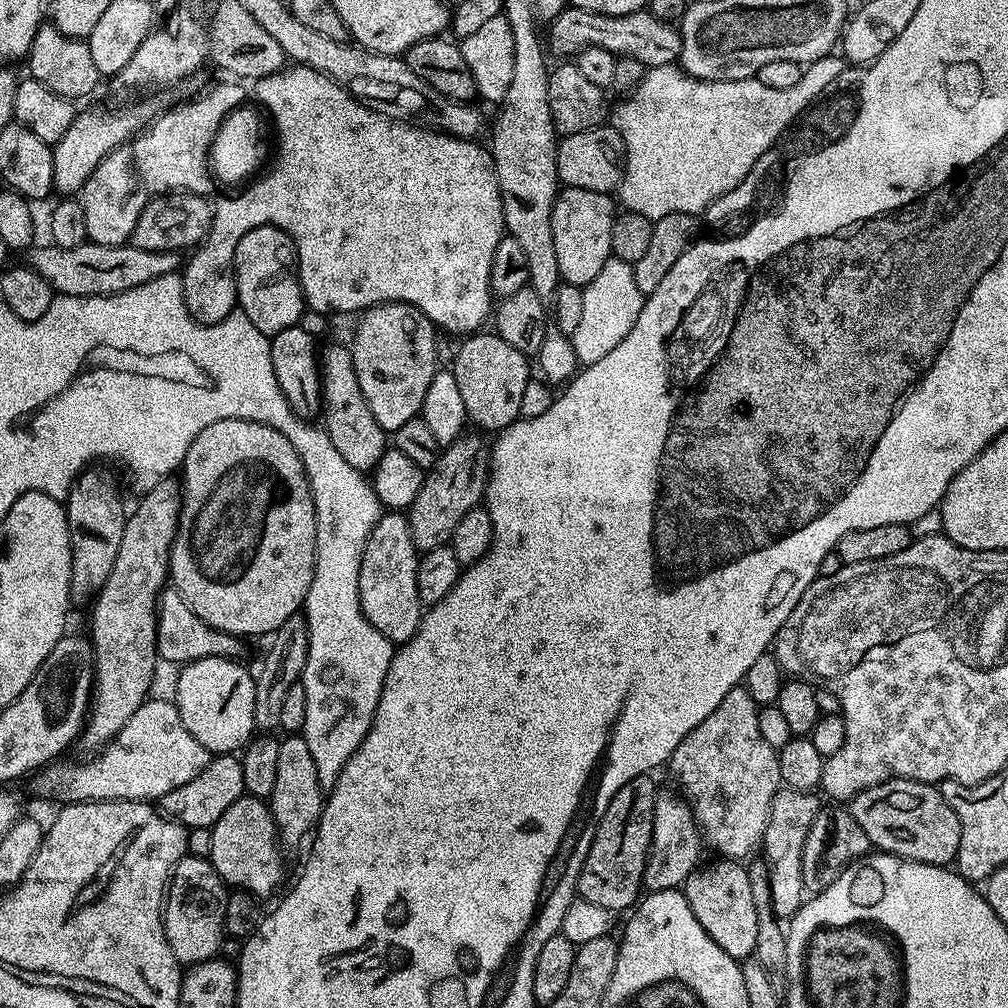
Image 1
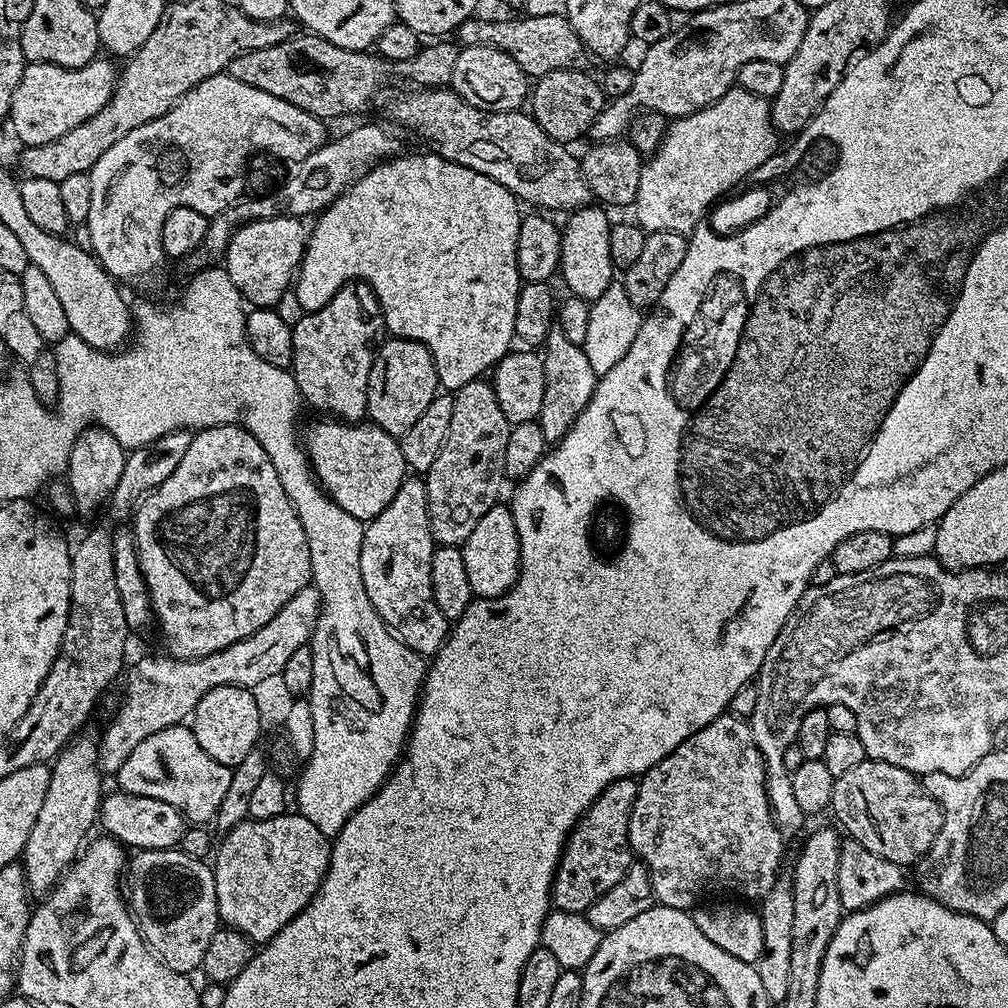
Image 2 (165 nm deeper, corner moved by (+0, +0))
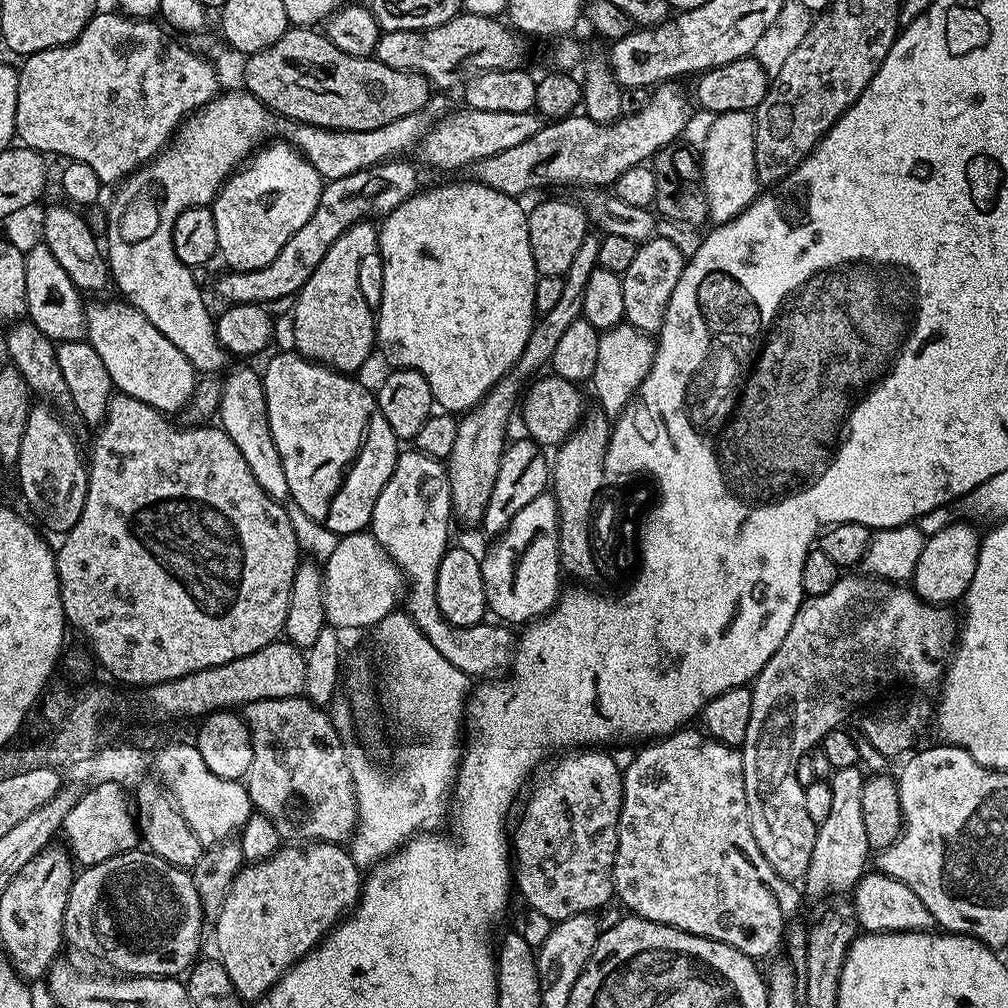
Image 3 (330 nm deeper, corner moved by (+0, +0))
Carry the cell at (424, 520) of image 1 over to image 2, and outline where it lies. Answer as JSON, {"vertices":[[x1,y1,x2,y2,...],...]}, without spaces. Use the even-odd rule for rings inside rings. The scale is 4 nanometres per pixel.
{"vertices":[[487,379,467,380,466,386,455,389,452,401,454,415,450,434,446,434,434,466,423,477,428,491,432,539,440,546,463,545,486,510,501,499,500,487,506,484,506,438,510,438,512,429]]}

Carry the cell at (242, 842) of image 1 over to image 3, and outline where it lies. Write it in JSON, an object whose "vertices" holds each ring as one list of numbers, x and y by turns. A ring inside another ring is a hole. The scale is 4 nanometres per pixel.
{"vertices":[[308,842,303,846,281,846,270,858,245,863,244,867,240,869,240,873,234,878,234,886,230,886,230,894,226,894,226,902,222,902,222,910,214,917,214,924,216,924,216,948,220,951,218,959,220,965,226,970,226,974,230,974,230,982,234,982,234,990,240,995,241,1001,248,1002,249,1000,249,1002,255,1002,262,999,307,952,311,952,320,943,321,939,327,936,356,907,361,891,361,869,358,867,357,861,353,860,351,851,339,844]]}

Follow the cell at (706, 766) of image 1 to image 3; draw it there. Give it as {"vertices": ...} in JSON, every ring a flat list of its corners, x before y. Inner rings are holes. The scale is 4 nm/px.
{"vertices":[[685,726,679,732,671,732,669,736,662,736,645,743,641,747,645,748,629,762,628,768,626,764,623,769,624,793,618,822,618,850,614,854,614,874,612,875,614,896,617,901,621,900,619,903,633,916,640,916,650,922,677,928,686,934,717,940,753,958,768,956,771,952,779,950,780,943,784,940,784,927,788,924,788,915,800,908,801,893,795,883,782,879,774,870,774,866,770,866,770,862,766,862,766,858,754,838,746,802,746,782,742,770,741,753,733,745,718,742,707,732,703,730,695,732,694,729,695,727]]}

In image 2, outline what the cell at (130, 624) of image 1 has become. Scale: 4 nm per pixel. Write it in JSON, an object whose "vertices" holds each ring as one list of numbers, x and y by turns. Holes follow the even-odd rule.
{"vertices":[[77,734,64,745,55,760,51,761,50,786,46,790,46,799,26,846,22,863,28,891,33,897,43,898,55,888,60,877,76,861,89,839,88,831,98,824,102,791,100,792,100,746,97,737]]}

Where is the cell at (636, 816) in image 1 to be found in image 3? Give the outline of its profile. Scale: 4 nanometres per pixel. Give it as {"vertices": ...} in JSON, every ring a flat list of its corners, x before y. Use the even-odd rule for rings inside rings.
{"vertices":[[599,747,568,750,553,759,531,781,527,792,528,801,516,820,516,829,513,827,510,832,515,887,524,895,531,911,546,914,546,918,554,922,574,918,574,914,583,912,599,913,614,896,614,854,618,850,618,822,624,793,621,765,616,765,615,758,608,750]]}

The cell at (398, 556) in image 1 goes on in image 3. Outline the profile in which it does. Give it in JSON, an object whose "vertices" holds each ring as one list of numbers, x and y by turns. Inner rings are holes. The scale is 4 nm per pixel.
{"vertices":[[401,451,396,457,390,482,382,486,382,494,378,494,378,502,374,502,370,525,372,536,404,573,408,617,422,634,426,634,426,638,430,638,438,654,470,678,492,678,503,673,512,663,514,636,508,633,511,631,500,622,481,622,469,628,454,626,444,617,442,610,438,610,436,579,438,566,450,547,448,527,451,524,454,524,454,517,447,467,421,452]]}

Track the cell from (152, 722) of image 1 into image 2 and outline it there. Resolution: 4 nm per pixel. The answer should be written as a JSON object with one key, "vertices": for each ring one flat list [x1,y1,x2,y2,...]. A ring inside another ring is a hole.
{"vertices":[[184,724,158,730,158,734,150,734,150,738,138,742,130,758,126,758,114,773,115,787,119,791,158,798,158,802,170,802,170,806,181,812,192,826,204,826,215,821,231,777,232,768,210,758,206,750,198,746,198,738,194,738,191,727]]}

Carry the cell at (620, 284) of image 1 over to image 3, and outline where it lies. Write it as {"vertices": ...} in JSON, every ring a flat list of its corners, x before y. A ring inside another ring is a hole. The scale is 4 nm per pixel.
{"vertices":[[627,322,616,324,600,333,598,342,598,363,594,365,594,374,590,387,596,391,596,400,601,409,609,414,619,414,632,403,639,393,646,374,650,374,656,360,656,340,651,335]]}

